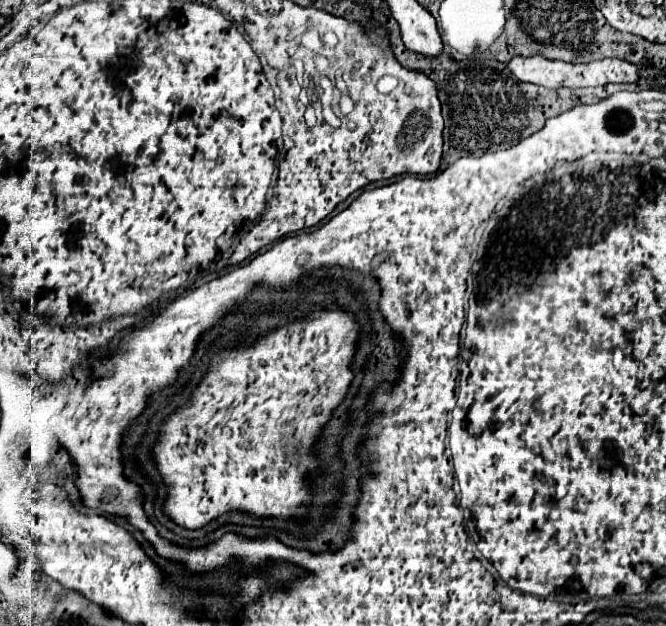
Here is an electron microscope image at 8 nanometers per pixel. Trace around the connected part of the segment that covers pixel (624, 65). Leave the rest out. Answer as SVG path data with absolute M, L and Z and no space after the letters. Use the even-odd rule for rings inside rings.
M535 55L535 57L525 57L525 59L513 57L507 67L519 81L535 83L547 89L559 89L559 87L577 89L577 87L599 87L607 83L635 83L637 81L637 67L621 59L603 59L603 61L593 61L587 65L573 65L565 61L549 61L541 55Z

